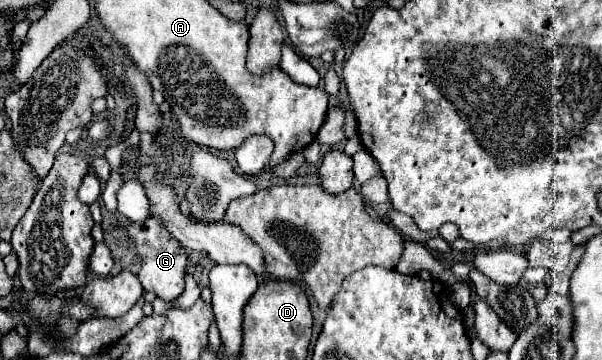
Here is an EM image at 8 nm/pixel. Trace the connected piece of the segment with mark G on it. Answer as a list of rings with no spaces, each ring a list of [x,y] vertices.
[[[119,215],[117,223],[119,223],[119,227],[123,227],[127,231],[129,239],[133,241],[135,253],[141,259],[141,269],[139,269],[137,277],[139,277],[143,289],[153,291],[163,301],[177,299],[185,289],[185,273],[187,273],[187,263],[189,263],[189,255],[187,255],[185,247],[179,245],[179,241],[175,241],[157,219],[131,221],[131,219]]]

